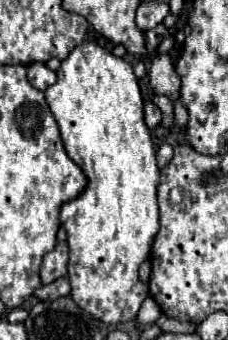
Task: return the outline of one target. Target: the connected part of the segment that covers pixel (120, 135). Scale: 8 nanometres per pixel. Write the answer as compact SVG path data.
M87 41L73 49L61 63L57 83L45 91L45 97L61 129L67 155L87 177L87 187L61 207L61 223L67 229L69 243L67 277L71 281L71 299L77 307L103 323L125 323L135 319L143 299L147 297L147 285L139 281L137 269L151 255L151 245L159 231L159 167L155 161L151 131L143 119L143 97L133 67L127 61L113 57L101 45Z

